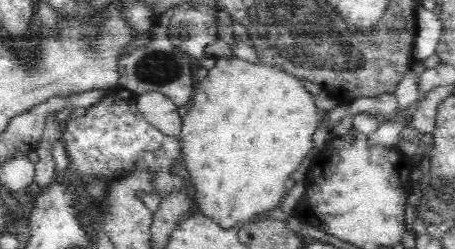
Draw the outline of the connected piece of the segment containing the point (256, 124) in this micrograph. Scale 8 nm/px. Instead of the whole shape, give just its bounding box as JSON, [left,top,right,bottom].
[177,58,321,228]

